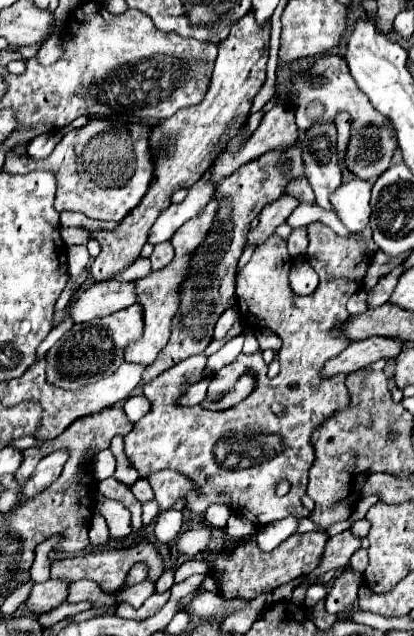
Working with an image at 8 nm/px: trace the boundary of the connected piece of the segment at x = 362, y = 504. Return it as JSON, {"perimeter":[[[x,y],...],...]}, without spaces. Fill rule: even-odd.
{"perimeter":[[[370,495],[364,499],[361,499],[357,503],[354,512],[349,517],[349,520],[355,522],[357,520],[363,519],[366,516],[366,513],[368,512],[370,507],[376,504],[378,501],[379,498],[377,495]]]}

